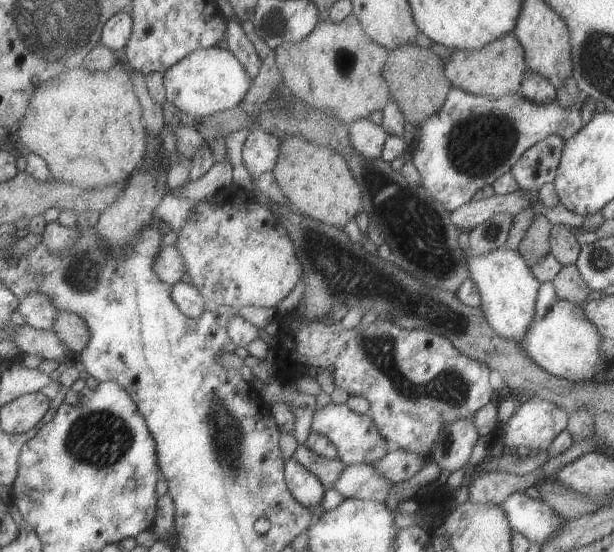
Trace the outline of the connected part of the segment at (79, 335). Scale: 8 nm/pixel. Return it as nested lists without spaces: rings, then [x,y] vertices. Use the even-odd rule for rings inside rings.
[[[61,310],[57,323],[54,323],[54,331],[58,337],[67,343],[68,349],[74,353],[82,353],[88,347],[92,339],[91,329],[88,329],[88,322],[84,321],[77,313]]]

